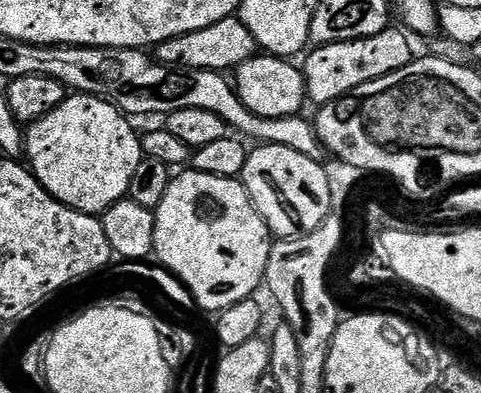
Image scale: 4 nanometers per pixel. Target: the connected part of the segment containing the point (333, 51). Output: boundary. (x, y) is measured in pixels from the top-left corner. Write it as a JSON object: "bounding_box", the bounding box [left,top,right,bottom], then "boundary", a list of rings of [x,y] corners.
{"bounding_box":[301,28,413,104],"boundary":[[[388,28],[377,36],[369,36],[361,40],[312,49],[306,55],[307,63],[302,63],[301,66],[303,78],[307,81],[308,99],[312,103],[315,101],[315,104],[336,102],[341,96],[353,92],[361,84],[372,82],[381,76],[389,76],[408,66],[413,61],[409,40],[411,38],[402,29],[399,29],[400,31],[395,29]]]}

